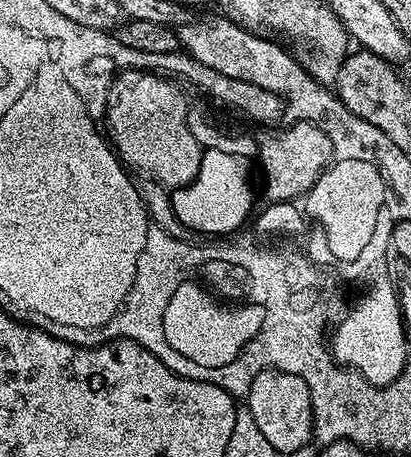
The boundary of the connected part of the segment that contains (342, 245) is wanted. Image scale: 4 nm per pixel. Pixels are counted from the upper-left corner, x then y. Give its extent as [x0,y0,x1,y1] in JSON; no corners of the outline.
[306,159,386,256]

